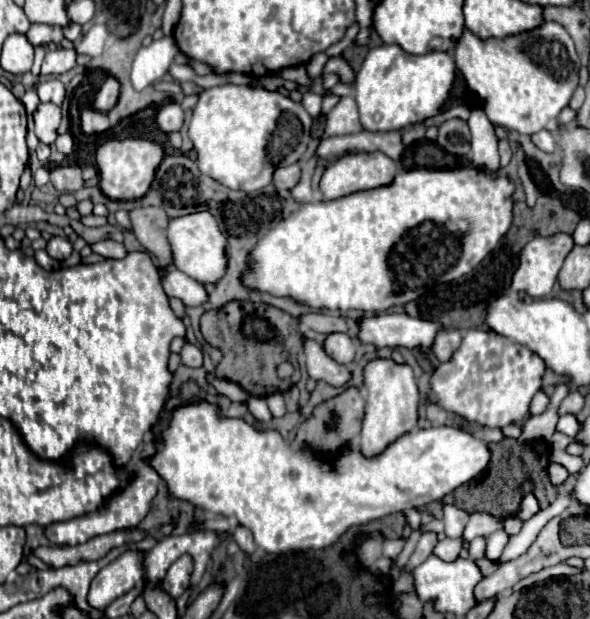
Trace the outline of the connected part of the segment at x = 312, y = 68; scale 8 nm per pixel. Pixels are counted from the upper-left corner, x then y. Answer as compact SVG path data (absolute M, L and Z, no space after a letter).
M316 54L308 64L306 64L306 74L314 80L314 78L318 78L320 74L322 74L322 68L324 68L324 64L326 64L326 60L328 60L328 56L326 54Z

